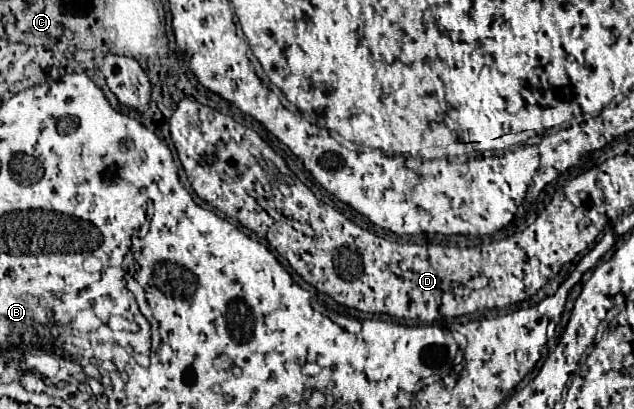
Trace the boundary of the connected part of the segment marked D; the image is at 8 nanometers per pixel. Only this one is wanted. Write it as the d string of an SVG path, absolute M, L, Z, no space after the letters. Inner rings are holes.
M181 100L179 106L177 106L177 110L173 112L173 116L171 116L169 120L169 130L171 142L173 142L173 146L177 148L177 156L179 156L181 164L183 164L183 170L185 170L187 180L191 182L195 194L197 194L201 200L205 200L209 206L213 206L215 210L221 210L225 216L237 220L237 222L239 222L241 226L245 226L247 230L251 230L251 232L255 232L259 238L267 240L269 246L275 248L275 250L289 262L289 266L291 266L307 284L311 284L311 286L317 288L319 292L331 296L337 304L345 304L347 308L355 308L355 310L361 310L361 312L389 314L389 316L395 316L395 318L411 318L411 320L421 320L421 322L433 322L433 320L437 320L437 316L463 316L463 314L473 314L473 312L485 310L485 308L497 308L497 242L481 244L481 246L473 246L473 248L449 248L449 246L439 246L439 244L421 244L421 246L419 246L419 244L405 244L405 246L401 246L401 244L397 244L397 242L383 240L383 238L379 238L377 234L371 234L371 232L367 232L367 230L361 230L357 224L353 224L351 220L347 220L341 212L337 212L335 208L331 208L331 206L327 206L325 202L317 200L315 194L287 168L285 160L283 160L281 156L277 156L277 154L259 138L257 132L253 132L251 128L245 128L245 126L237 124L231 116L225 116L225 114L221 114L221 112L209 108L209 106L203 106L203 104L199 104L199 102ZM249 146L255 146L255 148L263 150L263 158L265 158L269 164L267 164L267 166L261 164L261 162L249 152ZM281 184L289 186L289 190L291 190L289 196L283 196L283 194L281 194L281 190L279 190Z

